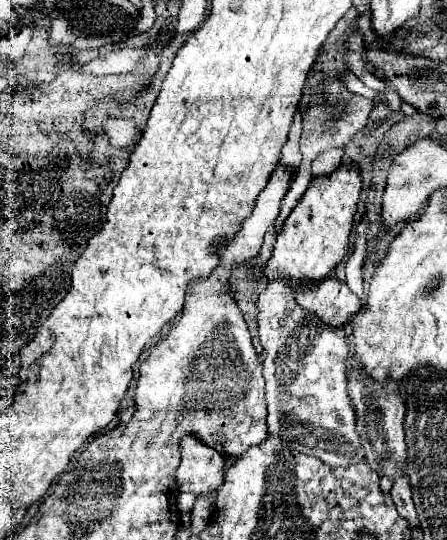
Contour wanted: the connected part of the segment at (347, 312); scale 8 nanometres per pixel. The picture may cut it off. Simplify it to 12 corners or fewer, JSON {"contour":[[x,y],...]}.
{"contour":[[336,277],[296,301],[326,327],[342,327],[362,301]]}

